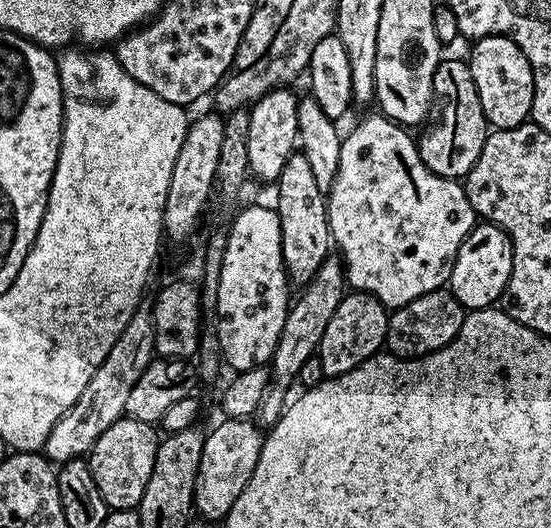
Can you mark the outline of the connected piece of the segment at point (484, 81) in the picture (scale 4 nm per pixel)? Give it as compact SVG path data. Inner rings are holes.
M508 35L481 37L472 42L473 54L467 57L471 79L475 79L475 91L479 91L479 103L483 107L486 122L493 129L510 129L526 124L529 112L534 112L533 68L523 51Z

